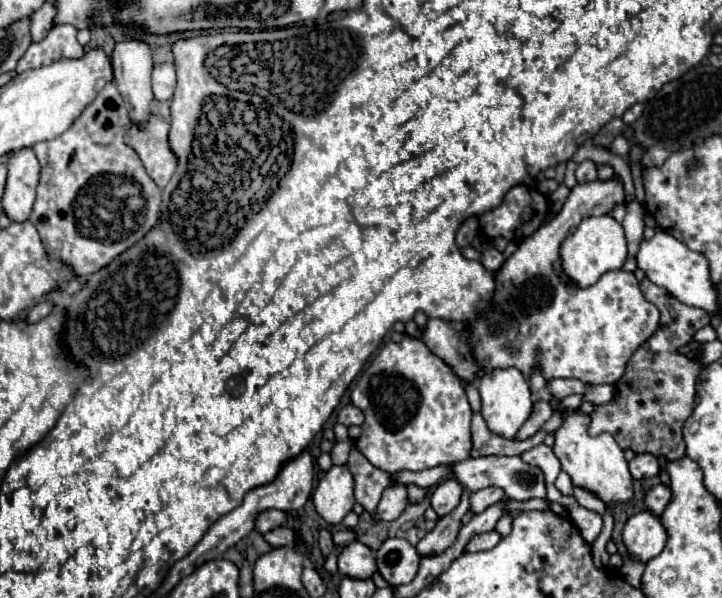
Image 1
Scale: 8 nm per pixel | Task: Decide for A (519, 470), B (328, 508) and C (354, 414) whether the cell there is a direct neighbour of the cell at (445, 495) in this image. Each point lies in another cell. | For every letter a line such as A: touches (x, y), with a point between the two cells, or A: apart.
A: touches (456, 481)
B: apart
C: apart

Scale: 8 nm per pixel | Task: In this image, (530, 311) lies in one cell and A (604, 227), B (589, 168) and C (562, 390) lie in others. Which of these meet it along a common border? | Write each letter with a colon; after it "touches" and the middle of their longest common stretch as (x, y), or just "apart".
A: touches (562, 261)
B: touches (586, 181)
C: touches (570, 378)

